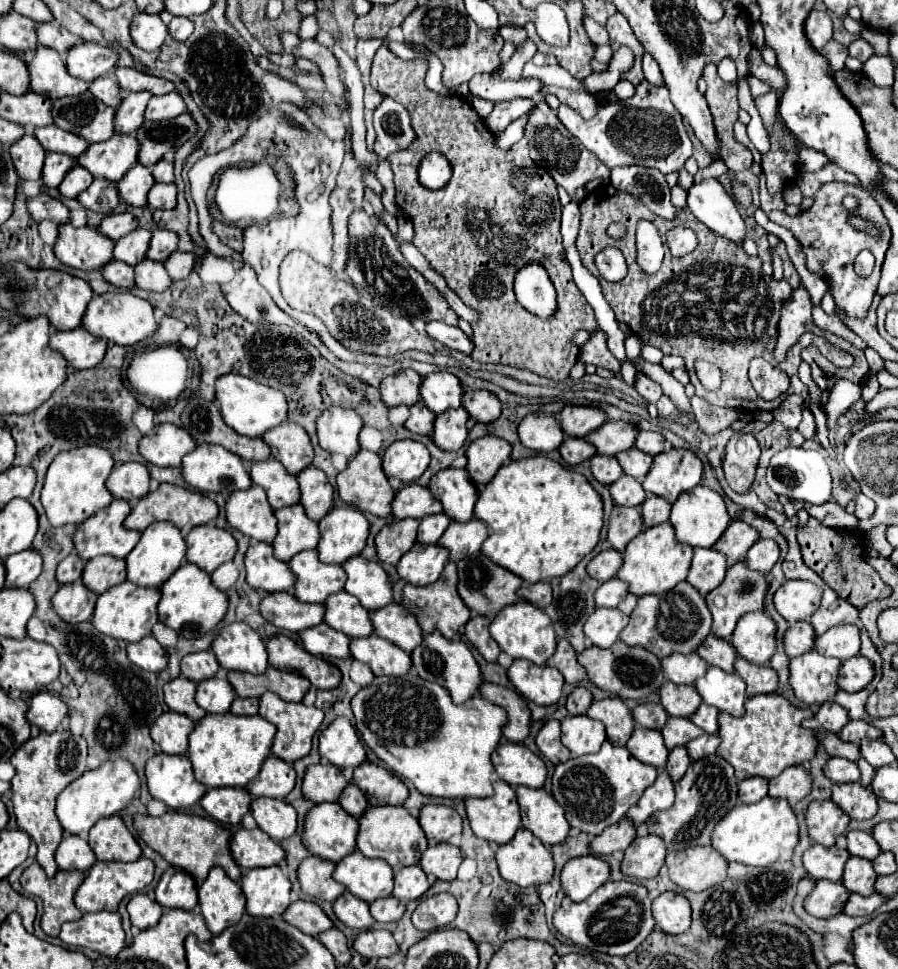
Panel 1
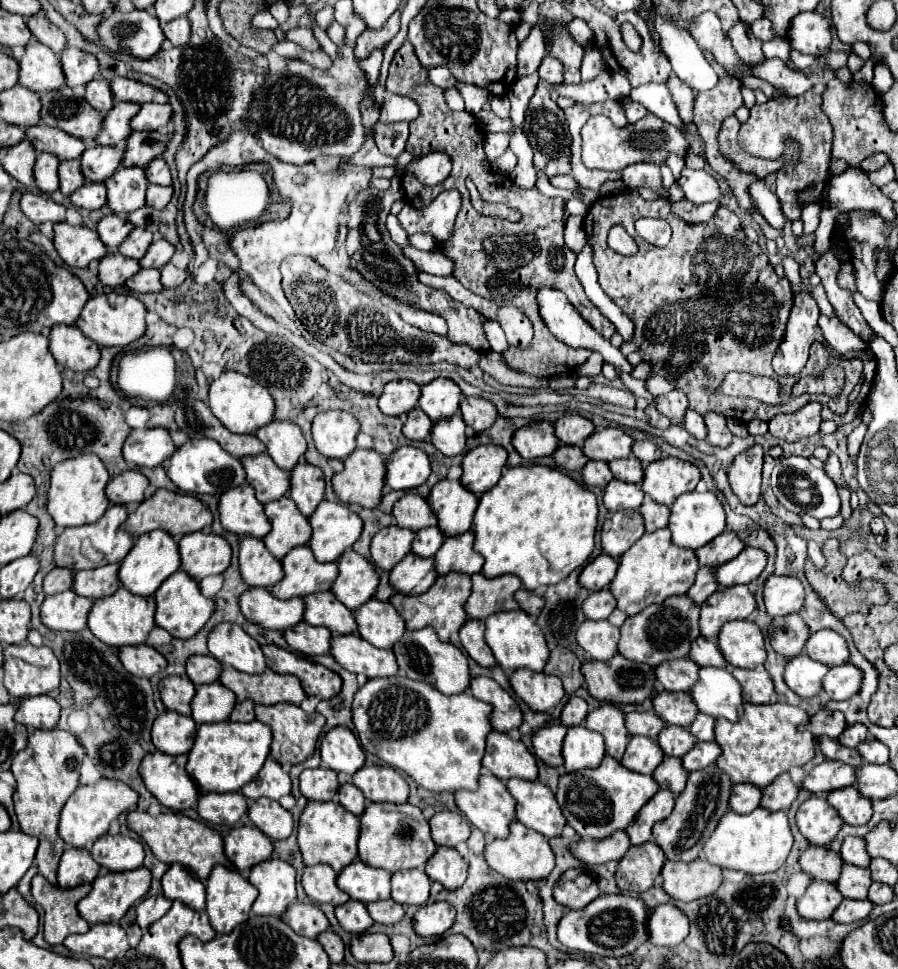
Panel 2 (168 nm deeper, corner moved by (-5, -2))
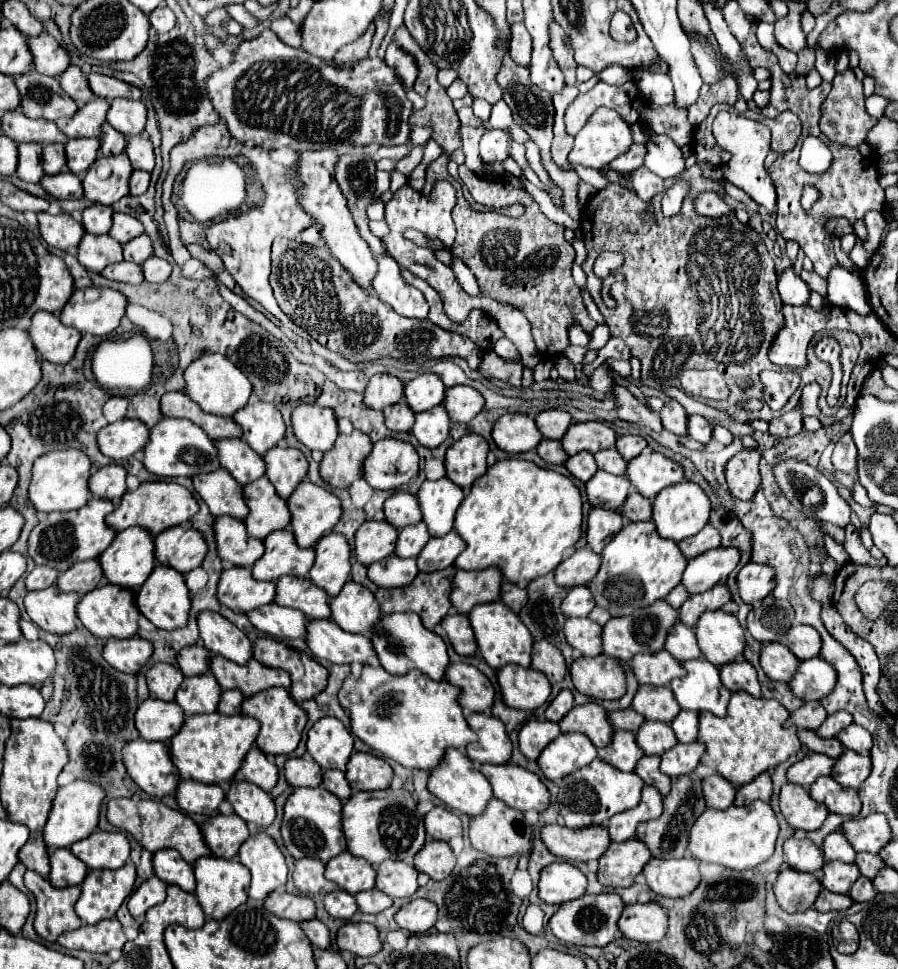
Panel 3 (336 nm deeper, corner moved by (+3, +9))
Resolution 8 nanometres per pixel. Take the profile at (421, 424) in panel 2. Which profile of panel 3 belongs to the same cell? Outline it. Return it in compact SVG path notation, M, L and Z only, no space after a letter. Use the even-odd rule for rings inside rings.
M398 401L390 407L390 413L386 411L386 427L390 431L410 431L414 425L414 413L406 405L406 401Z

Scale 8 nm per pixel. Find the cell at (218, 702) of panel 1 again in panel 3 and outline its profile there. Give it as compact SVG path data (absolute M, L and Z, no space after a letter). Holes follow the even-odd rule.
M204 673L200 677L186 677L176 693L176 699L184 715L198 715L216 711L220 693L222 689L220 685L216 685L212 673Z

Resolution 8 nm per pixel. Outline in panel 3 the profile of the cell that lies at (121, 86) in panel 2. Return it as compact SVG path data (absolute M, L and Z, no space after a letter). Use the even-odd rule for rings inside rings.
M102 73L88 75L88 85L96 97L104 97L104 99L116 99L116 97L140 99L142 97L140 89L136 89L124 81L118 81L114 77L106 77Z

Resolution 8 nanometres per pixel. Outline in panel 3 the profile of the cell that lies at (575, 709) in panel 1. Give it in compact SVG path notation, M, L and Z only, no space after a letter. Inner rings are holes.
M564 689L564 691L560 691L558 697L548 705L548 709L546 709L546 719L548 719L548 721L560 721L572 707L574 707L574 695L572 695L568 689Z

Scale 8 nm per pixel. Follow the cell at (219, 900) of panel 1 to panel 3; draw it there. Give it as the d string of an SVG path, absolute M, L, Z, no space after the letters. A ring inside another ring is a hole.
M214 855L200 857L194 863L194 875L196 875L196 897L208 919L222 921L232 909L240 907L248 899L250 873L248 873L248 867L240 865L238 859L222 859Z

